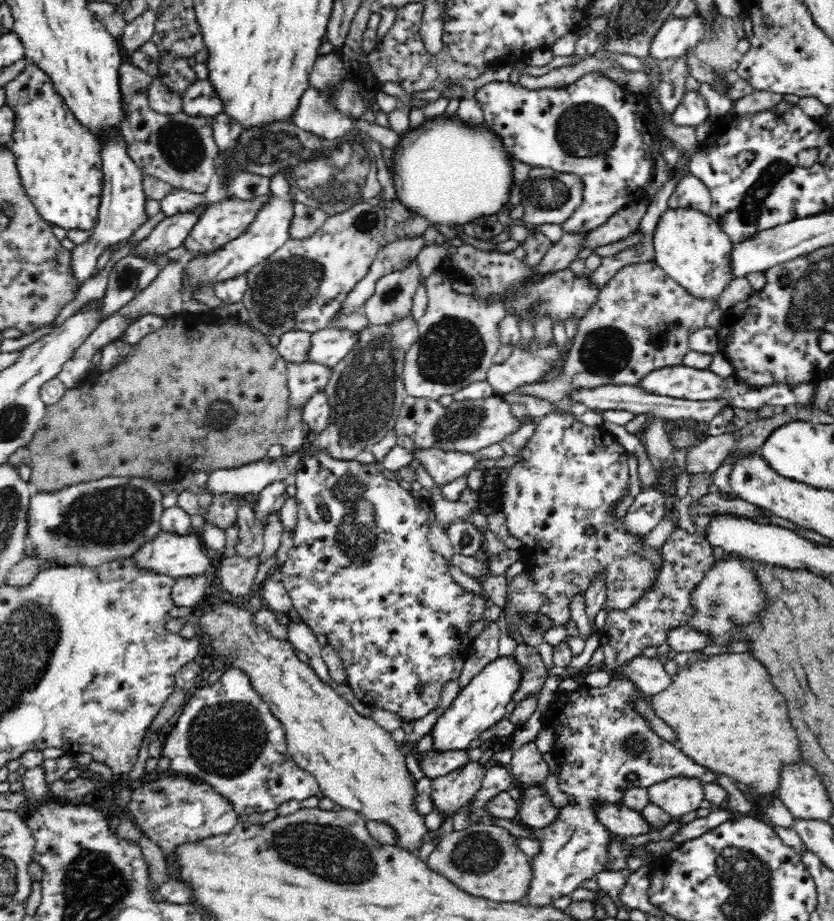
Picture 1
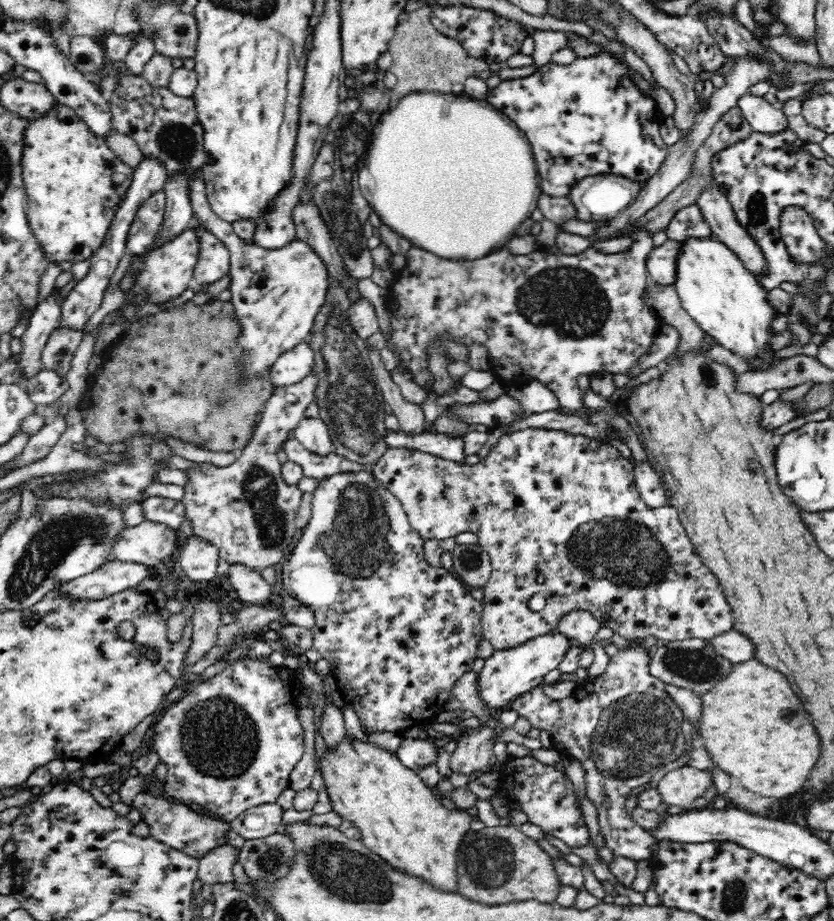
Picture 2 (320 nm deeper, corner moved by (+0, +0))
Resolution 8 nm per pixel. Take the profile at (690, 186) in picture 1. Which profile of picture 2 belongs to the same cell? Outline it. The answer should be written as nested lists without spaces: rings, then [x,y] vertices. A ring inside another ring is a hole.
[[[696,203],[677,210],[664,230],[668,239],[678,242],[688,238],[712,236],[709,223],[704,219]]]

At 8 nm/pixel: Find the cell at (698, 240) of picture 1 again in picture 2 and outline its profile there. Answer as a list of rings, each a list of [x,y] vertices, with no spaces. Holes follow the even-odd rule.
[[[709,235],[706,238],[688,238],[684,241],[680,241],[679,244],[680,250],[677,251],[674,288],[678,293],[678,297],[680,297],[684,310],[686,310],[696,323],[700,325],[700,328],[705,332],[705,334],[713,337],[713,339],[724,348],[730,350],[737,356],[742,357],[746,363],[748,363],[752,371],[768,370],[768,368],[772,368],[774,364],[778,364],[778,361],[773,362],[774,352],[773,350],[770,350],[770,346],[768,345],[768,342],[770,342],[775,335],[772,333],[772,329],[770,329],[770,324],[772,323],[772,320],[776,318],[777,311],[774,309],[774,306],[770,305],[767,297],[768,293],[764,293],[764,289],[758,285],[758,281],[755,279],[755,274],[748,271],[744,267],[744,264],[738,259],[738,256],[730,248],[728,248],[724,242],[720,242],[720,240],[715,239],[715,236]]]

